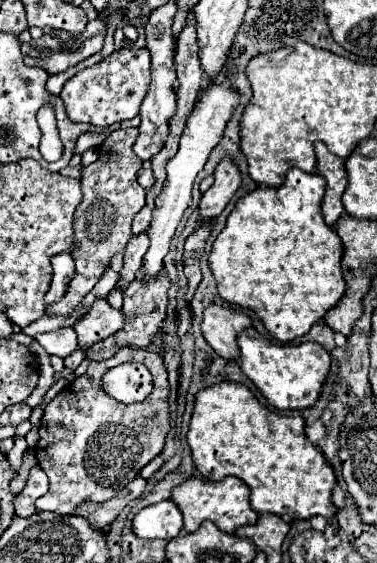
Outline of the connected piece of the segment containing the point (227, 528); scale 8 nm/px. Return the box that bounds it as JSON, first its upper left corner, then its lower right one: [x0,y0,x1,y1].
[171,476,259,534]

